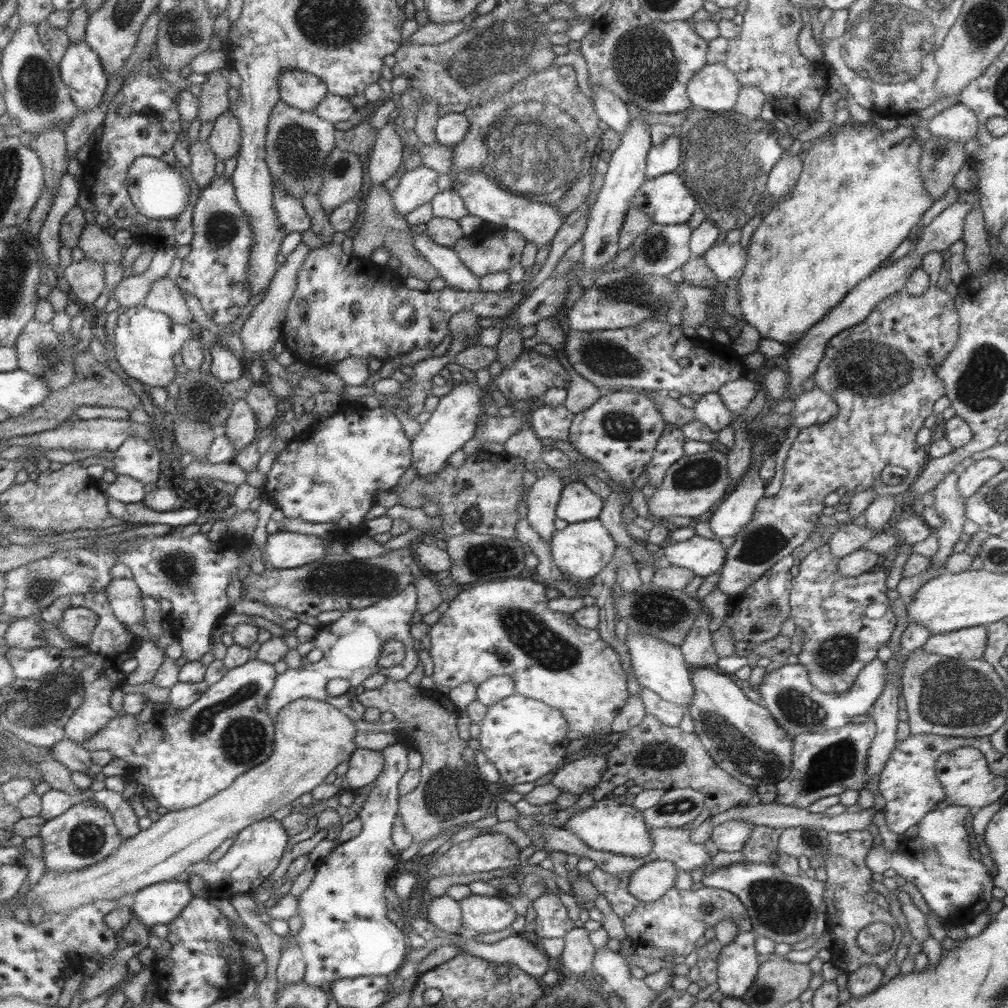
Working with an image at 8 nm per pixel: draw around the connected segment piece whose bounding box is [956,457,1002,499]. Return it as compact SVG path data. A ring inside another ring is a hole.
M986 457L971 462L958 472L956 487L959 494L965 499L975 494L975 491L983 486L984 482L995 476L1001 469L1002 464L995 458Z

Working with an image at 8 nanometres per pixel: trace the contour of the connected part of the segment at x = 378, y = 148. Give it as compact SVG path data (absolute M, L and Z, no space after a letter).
M386 124L376 131L374 145L365 161L371 186L381 185L395 174L403 158L403 144L394 128Z

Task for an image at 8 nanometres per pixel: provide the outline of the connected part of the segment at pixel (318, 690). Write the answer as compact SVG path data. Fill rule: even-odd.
M409 584L391 598L381 599L365 608L343 611L334 622L319 626L312 639L297 645L296 651L301 657L300 665L296 669L287 668L275 677L273 688L266 700L270 719L274 722L277 711L282 706L301 697L326 702L339 709L349 720L363 719L365 708L356 702L354 688L373 673L390 676L393 680L404 679L415 668L419 657L422 657L417 643L409 635L411 614L415 611L416 592L414 586ZM390 638L396 638L403 643L404 657L399 664L385 668L378 665L378 656L383 643ZM313 648L318 648L322 652L322 657L317 662L307 661L307 652ZM331 678L344 678L349 681L348 689L341 696L331 697L325 691L325 684Z

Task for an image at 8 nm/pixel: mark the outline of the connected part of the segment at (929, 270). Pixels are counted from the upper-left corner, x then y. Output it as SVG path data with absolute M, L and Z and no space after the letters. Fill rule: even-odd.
M931 250L923 255L921 260L921 268L927 276L929 276L929 287L925 293L918 295L917 297L912 295L907 295L907 293L897 291L881 302L877 303L876 306L871 310L871 313L867 315L862 322L859 322L856 326L847 328L846 330L841 330L839 334L835 334L824 347L823 356L818 362L817 368L814 370L815 373L815 386L818 389L823 390L825 394L829 394L830 398L833 398L837 408L838 414L830 419L827 423L821 423L820 425L811 425L805 427L804 429L799 429L797 436L789 447L787 456L783 463L784 475L781 481L780 489L773 496L767 496L766 498L761 498L757 501L754 506L754 513L752 520L749 524L746 524L735 536L735 541L729 549L727 549L727 556L724 557L724 563L721 566L719 583L716 588L718 588L723 594L731 596L732 594L741 594L742 590L745 590L746 586L749 586L752 582L758 580L758 578L771 566L783 557L790 556L793 550L805 541L812 531L814 530L814 524L816 523L817 517L821 514L821 509L824 507L823 498L827 496L830 492L833 492L839 486L845 486L847 493L854 494L860 490L871 489L874 492L874 498L884 495L884 494L899 494L900 492L905 492L909 486L913 484L913 481L920 475L920 472L924 469L926 462L929 459L926 453L926 448L919 446L916 443L916 432L923 426L923 421L927 416L932 414L933 404L940 397L944 396L944 384L941 378L937 376L936 370L938 366L941 366L942 360L945 355L953 349L955 342L958 338L958 328L959 328L959 318L957 315L957 310L955 308L954 299L947 294L946 290L936 287L937 277L939 276L939 271L943 267L944 253L940 253L936 250ZM884 466L900 466L904 468L907 475L903 481L898 484L889 486L883 483L883 480L879 477L879 472L883 470Z

